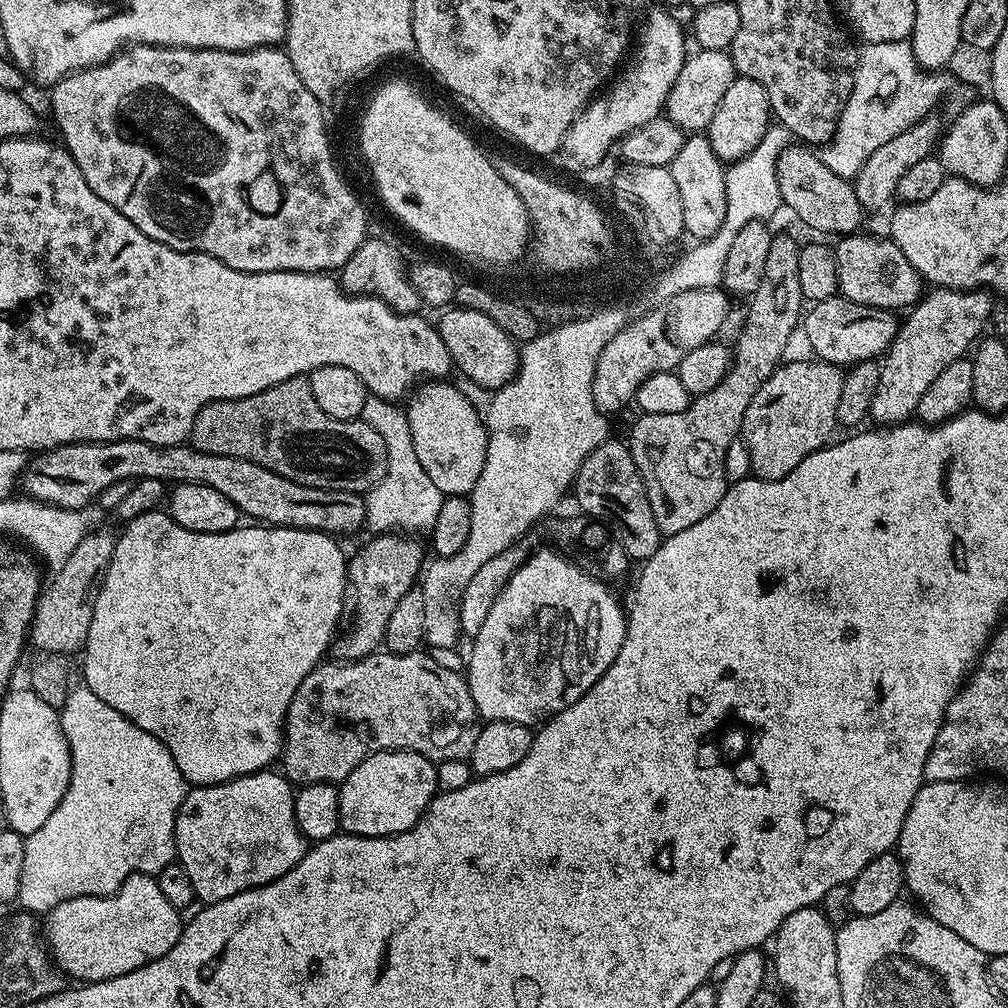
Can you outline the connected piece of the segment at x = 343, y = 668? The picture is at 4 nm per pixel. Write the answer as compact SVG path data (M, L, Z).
M387 650L371 652L358 660L328 664L321 662L298 686L284 719L283 775L293 785L339 785L373 752L399 750L421 752L433 762L468 760L481 730L482 717L476 711L468 681L459 671L440 666L424 650L398 654Z

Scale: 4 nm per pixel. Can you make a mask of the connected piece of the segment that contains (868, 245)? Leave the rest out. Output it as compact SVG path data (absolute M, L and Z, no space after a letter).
M864 235L842 236L835 241L839 295L850 302L871 308L911 309L925 295L924 277L918 274L918 270L914 270L914 266L910 266L910 262L906 262L906 254L898 250L891 238L879 240L876 236Z

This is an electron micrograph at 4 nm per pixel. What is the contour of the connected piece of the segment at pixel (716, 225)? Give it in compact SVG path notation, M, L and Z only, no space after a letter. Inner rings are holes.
M692 134L685 139L682 150L678 150L674 162L668 165L670 174L674 174L674 182L682 197L682 215L684 231L696 242L711 240L718 230L722 230L722 222L726 222L726 171L725 161L714 154L714 146L710 146L707 135Z

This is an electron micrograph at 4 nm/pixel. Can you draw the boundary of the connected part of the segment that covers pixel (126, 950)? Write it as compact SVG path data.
M137 874L126 878L126 882L122 882L122 886L109 896L70 898L54 906L47 913L42 928L46 933L46 947L61 973L68 978L73 976L76 982L95 982L130 974L130 970L138 970L143 964L154 962L154 958L162 958L162 954L166 954L166 950L178 942L182 927L180 916L181 913L166 902L155 878L148 874Z

